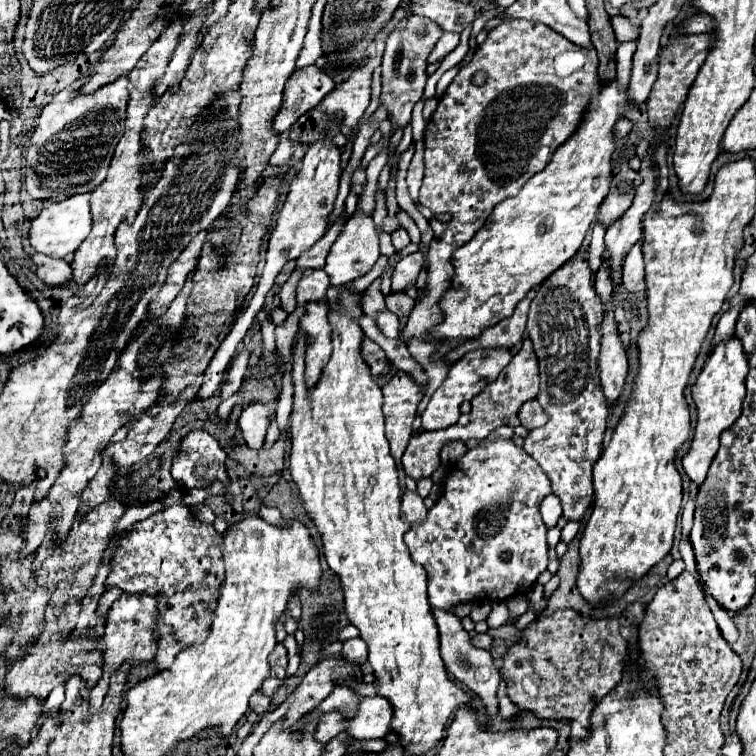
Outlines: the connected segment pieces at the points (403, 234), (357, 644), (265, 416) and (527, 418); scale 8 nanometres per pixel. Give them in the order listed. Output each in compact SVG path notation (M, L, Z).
M397 228L393 234L391 234L391 238L393 238L393 246L395 246L395 250L401 250L401 248L405 248L411 240L409 240L409 234L407 234L407 230L405 228Z
M351 638L343 646L343 656L353 662L365 662L367 660L367 644L361 638Z
M251 402L241 418L239 418L239 426L243 432L245 442L249 444L249 448L261 448L265 442L265 432L269 426L269 412L265 412L265 408L257 402Z
M529 400L529 402L525 402L525 404L521 406L517 418L519 418L521 426L527 428L527 430L533 430L533 428L543 426L543 424L547 422L547 416L545 416L545 412L543 412L543 408L539 406L537 400Z

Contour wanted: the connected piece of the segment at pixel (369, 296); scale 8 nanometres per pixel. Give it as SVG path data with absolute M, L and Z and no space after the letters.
M379 276L379 278L365 290L365 294L363 294L363 298L361 298L363 312L365 312L367 316L371 316L371 318L377 318L377 314L381 314L381 312L387 310L385 298L383 298L383 294L381 294L381 290L379 290L381 280L383 280L383 278Z

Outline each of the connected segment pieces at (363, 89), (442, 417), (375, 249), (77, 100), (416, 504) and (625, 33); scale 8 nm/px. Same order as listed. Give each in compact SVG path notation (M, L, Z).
M379 40L373 46L371 56L367 58L367 62L361 64L361 68L355 68L351 72L351 76L341 86L337 86L333 92L329 92L323 100L325 110L329 114L343 116L341 132L347 138L351 136L351 128L357 124L357 120L361 118L361 114L369 106L371 74L381 64L381 56L383 56L383 42Z
M503 348L473 350L473 352L465 354L461 360L457 360L453 364L453 368L449 370L445 382L435 390L435 394L431 396L431 402L427 404L425 412L421 414L423 428L425 430L441 430L441 428L447 428L447 426L455 424L459 420L459 416L461 416L459 406L465 400L473 400L479 392L483 392L483 388L489 386L501 374L501 370L509 364L509 360L511 360L511 352L503 350Z
M357 212L349 218L345 230L333 244L325 272L331 278L331 284L343 286L355 278L367 274L379 258L379 240L375 224L367 214Z
M121 76L95 94L81 94L75 88L61 90L43 108L23 164L23 182L35 200L63 200L65 196L89 192L103 178L113 148L125 128L129 100L129 78Z
M405 492L401 498L401 518L407 524L423 522L427 516L427 508L423 504L423 498L417 492Z
M611 16L611 26L613 26L613 32L615 32L615 38L619 42L625 42L625 40L633 40L637 38L637 30L631 26L631 22L623 16Z

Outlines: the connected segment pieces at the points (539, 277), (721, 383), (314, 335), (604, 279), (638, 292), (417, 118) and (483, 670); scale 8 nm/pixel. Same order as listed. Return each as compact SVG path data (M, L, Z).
M617 78L599 80L597 96L591 98L577 130L555 150L551 162L537 172L515 198L497 204L485 228L481 228L469 244L453 252L453 286L441 300L445 320L433 328L433 338L445 338L453 344L477 338L481 330L511 316L517 302L523 300L529 290L575 256L587 230L595 222L599 204L609 192L617 142L613 128L617 120L623 118L627 104L627 90L619 86Z
M737 336L723 340L709 356L709 364L705 364L693 386L693 400L697 406L697 426L691 440L691 450L683 456L683 470L687 476L701 484L707 476L707 470L719 450L719 436L739 418L741 404L745 398L745 376L747 376L747 354L743 352L743 344Z
M313 302L307 304L307 314L301 318L299 328L309 336L307 348L307 384L313 386L331 356L331 328L327 322L327 304Z
M605 249L602 256L603 260L601 268L599 268L599 270L597 271L595 279L595 289L599 294L603 304L607 304L607 302L611 300L611 292L612 292L612 286L611 281L609 280L607 264L605 264L605 260L608 257L609 252L607 252L607 249Z
M635 244L629 254L625 256L623 264L623 286L629 292L631 298L639 298L645 294L643 284L643 256L641 256L641 244Z
M422 97L421 100L419 100L417 104L415 104L412 111L411 127L414 141L419 141L424 138L424 132L427 126L427 122L424 120L422 115L424 102L425 99L424 97Z
M433 610L433 616L437 620L437 626L439 626L439 636L441 636L441 658L445 662L445 668L447 672L463 682L465 686L469 686L477 696L481 696L481 700L485 702L487 706L487 712L489 712L489 718L493 718L497 714L497 686L499 686L499 670L495 668L493 664L493 658L491 658L491 652L489 650L483 650L483 648L475 648L471 644L471 636L469 632L461 626L459 618L451 612L441 612L441 610Z

